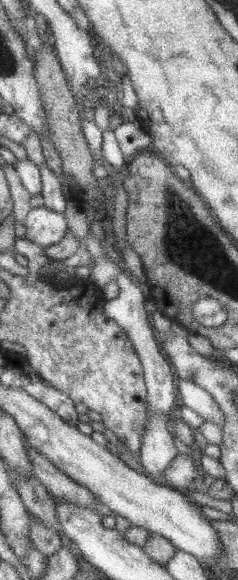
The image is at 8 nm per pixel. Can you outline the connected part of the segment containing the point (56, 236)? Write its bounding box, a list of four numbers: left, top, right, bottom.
[23,206,69,249]

